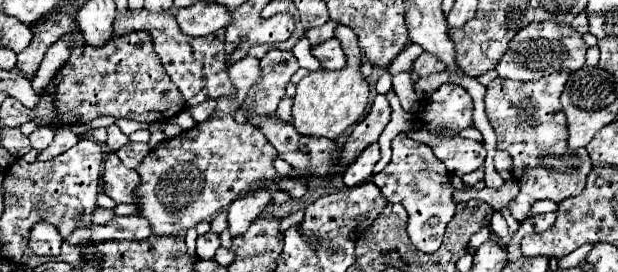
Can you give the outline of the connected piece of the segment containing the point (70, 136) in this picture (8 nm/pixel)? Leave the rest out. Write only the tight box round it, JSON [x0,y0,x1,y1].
[39,128,79,160]

